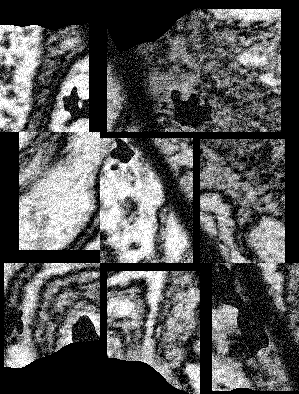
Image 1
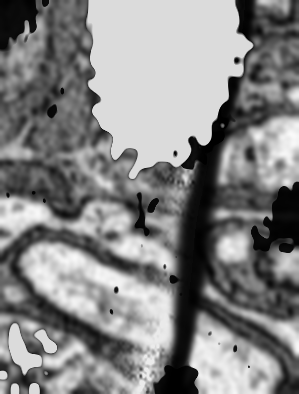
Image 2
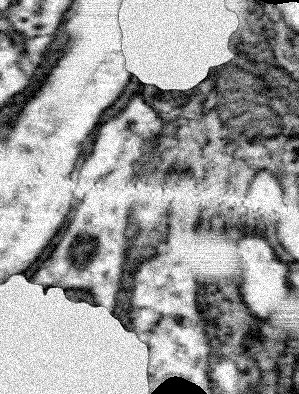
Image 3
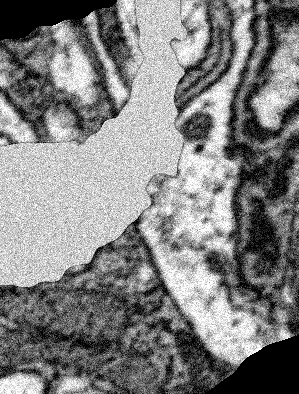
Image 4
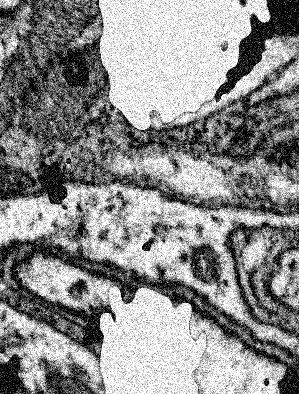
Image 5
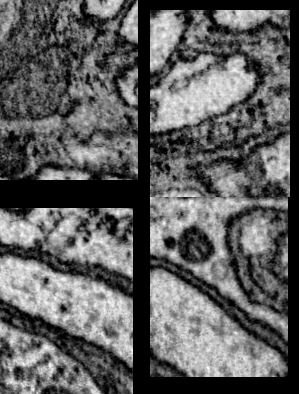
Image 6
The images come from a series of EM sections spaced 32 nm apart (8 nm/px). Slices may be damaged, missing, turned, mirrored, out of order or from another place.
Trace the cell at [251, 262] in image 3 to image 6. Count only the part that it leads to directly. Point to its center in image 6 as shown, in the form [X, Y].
[208, 87]

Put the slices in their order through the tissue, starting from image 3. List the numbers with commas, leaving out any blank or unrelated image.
3, 2, 6, 1, 5, 4

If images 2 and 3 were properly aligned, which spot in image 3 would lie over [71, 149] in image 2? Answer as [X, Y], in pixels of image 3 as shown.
[217, 111]

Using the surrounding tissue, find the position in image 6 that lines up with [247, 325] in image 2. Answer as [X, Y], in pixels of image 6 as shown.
[262, 322]

